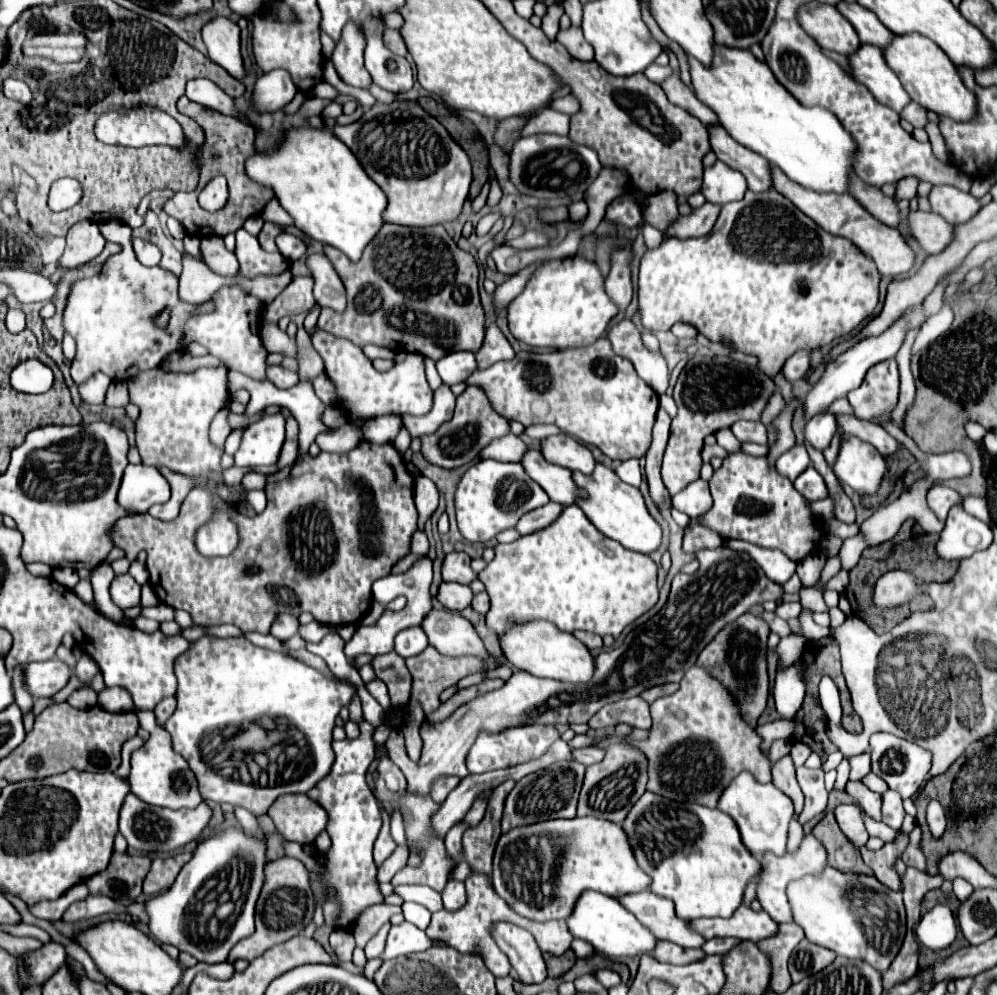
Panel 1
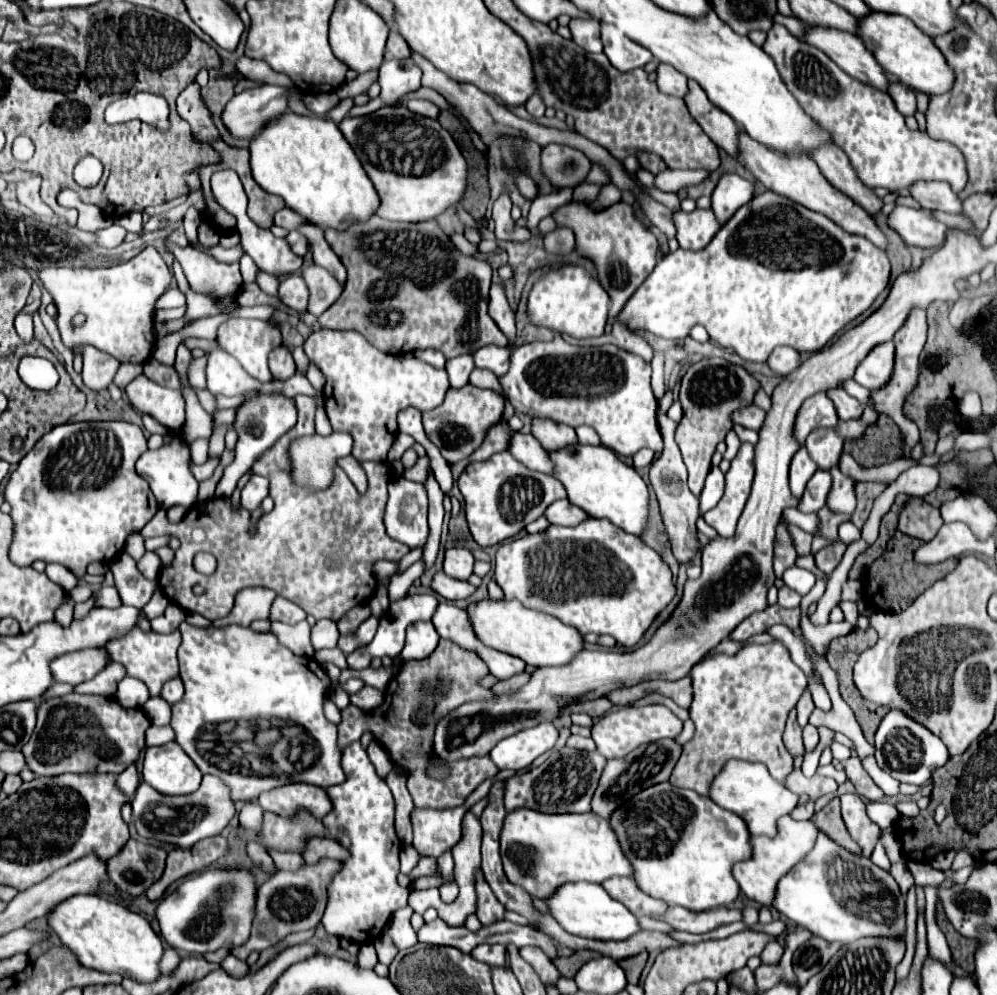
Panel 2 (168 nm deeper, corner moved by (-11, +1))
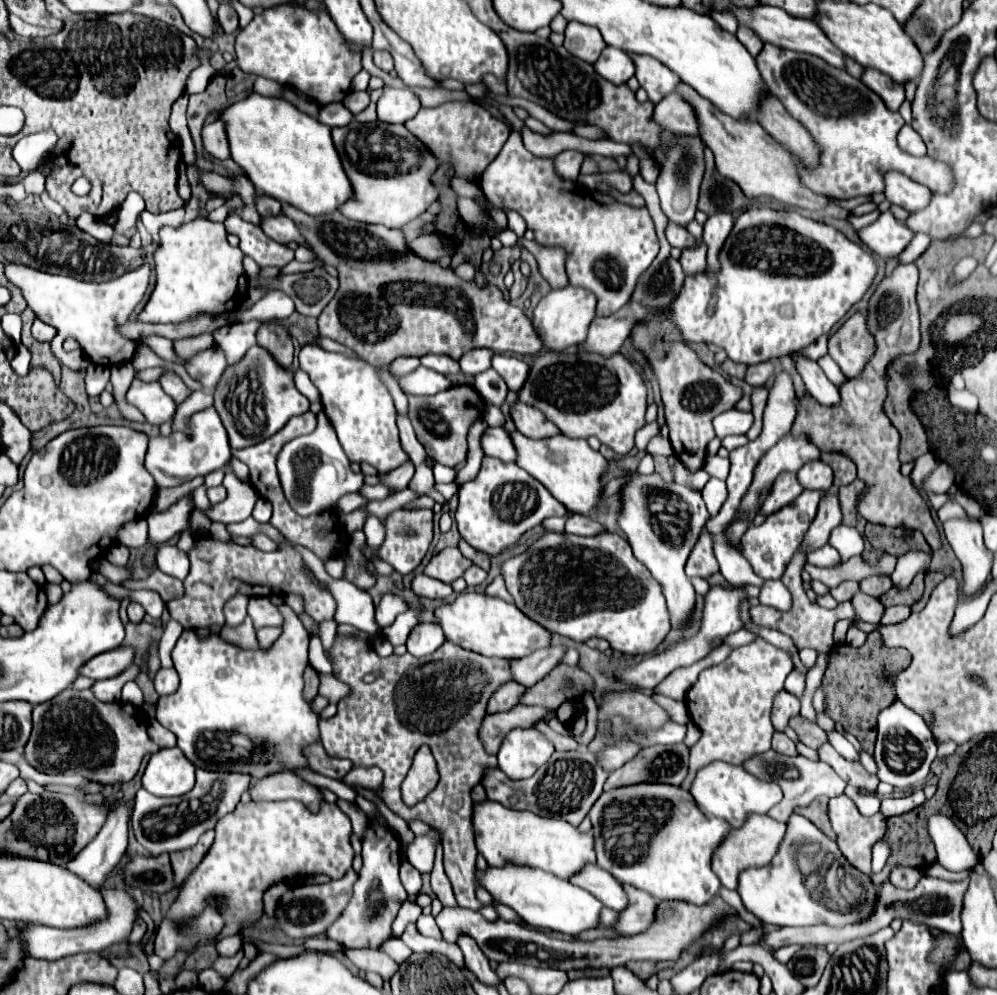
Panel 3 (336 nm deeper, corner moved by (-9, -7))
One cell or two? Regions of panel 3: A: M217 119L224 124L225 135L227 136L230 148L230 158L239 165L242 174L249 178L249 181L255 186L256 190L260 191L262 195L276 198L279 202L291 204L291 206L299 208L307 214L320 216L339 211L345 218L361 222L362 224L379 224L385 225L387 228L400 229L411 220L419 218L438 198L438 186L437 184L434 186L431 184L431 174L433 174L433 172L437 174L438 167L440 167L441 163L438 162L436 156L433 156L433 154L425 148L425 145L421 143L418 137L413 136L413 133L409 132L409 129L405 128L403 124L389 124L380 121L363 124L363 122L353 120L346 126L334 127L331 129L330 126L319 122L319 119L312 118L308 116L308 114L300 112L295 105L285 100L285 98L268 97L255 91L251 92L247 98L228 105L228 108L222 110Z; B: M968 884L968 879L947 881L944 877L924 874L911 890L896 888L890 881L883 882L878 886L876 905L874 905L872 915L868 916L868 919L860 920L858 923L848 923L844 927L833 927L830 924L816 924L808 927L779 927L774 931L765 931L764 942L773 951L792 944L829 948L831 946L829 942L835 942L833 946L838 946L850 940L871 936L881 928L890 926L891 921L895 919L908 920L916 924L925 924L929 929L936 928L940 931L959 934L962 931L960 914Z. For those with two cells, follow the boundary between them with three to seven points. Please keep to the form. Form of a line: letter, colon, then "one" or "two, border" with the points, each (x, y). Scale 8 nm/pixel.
A: two, border (331, 129), (330, 135), (334, 149), (352, 187), (352, 196), (338, 210)
B: one

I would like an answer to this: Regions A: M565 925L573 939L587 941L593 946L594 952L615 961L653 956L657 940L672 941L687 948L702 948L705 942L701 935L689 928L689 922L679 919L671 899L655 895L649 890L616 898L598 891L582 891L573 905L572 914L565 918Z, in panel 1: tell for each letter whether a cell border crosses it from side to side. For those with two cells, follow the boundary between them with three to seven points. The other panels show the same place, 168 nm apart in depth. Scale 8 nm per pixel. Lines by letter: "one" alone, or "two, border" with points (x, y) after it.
A: two, border (614, 898), (636, 918), (657, 939)

